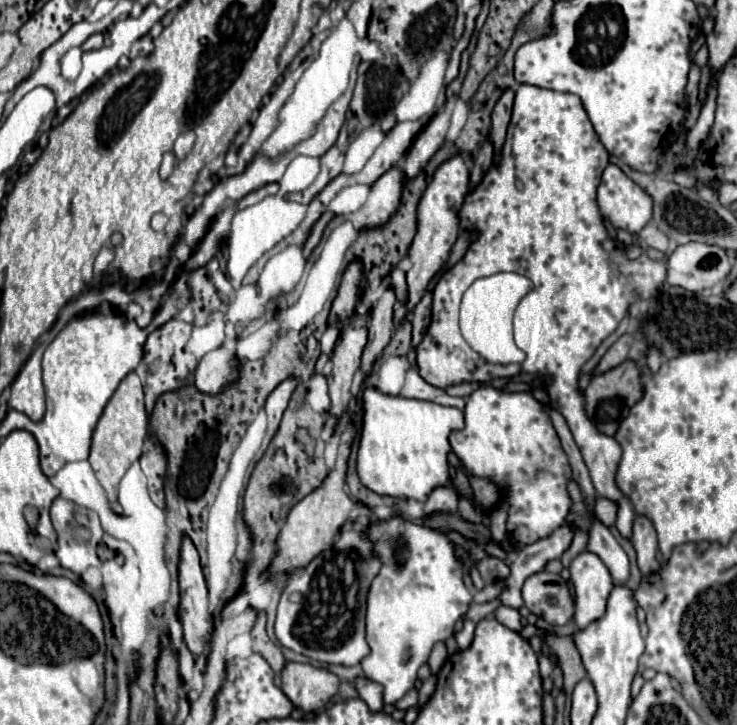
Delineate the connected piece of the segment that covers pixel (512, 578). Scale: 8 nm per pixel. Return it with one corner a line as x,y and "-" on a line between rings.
560,526
558,530
554,530
550,536
540,538
534,544
528,544
524,548
518,550
518,554
514,556
514,562
510,564
510,576
506,578
504,590
500,594
502,604
512,606
512,608
520,608
522,606
522,596
520,596
520,588
524,584
524,580
540,570
544,570
544,564
548,560
556,560
562,556
562,552
570,546
574,532
566,526

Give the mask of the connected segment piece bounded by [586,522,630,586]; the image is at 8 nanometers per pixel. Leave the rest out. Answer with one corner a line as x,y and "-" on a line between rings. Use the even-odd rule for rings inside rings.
596,522
588,534
588,552
596,554
606,568
610,570
610,576
614,580
614,586
624,586
630,578
630,564
628,564
628,556
622,550
622,546
618,544
618,540
612,536
612,532
602,526
600,522

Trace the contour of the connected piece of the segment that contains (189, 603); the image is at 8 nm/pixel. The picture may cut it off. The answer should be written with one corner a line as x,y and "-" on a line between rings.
184,538
182,542
182,556
180,556
180,622
182,622
182,630
184,630
184,642
190,648
190,652
198,658
202,654
206,654
208,646
210,646
210,634
212,634
212,620
208,614
208,588
202,576
202,568
200,568
200,558
198,552
194,548
194,544

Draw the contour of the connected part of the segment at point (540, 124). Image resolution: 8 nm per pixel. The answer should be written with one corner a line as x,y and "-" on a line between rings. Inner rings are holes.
520,84
514,98
512,120
508,126
508,136
502,146
502,160
498,166
492,166
478,188
466,196
464,206
460,210
460,228
476,230
478,240
470,244
464,258
448,268
438,284
434,286
436,308
432,308
432,322
416,348
416,364
418,374
432,386
446,390
448,386
462,382
490,382
494,378
508,378
528,372
536,377
546,378
546,391
550,401
566,418
568,428
582,452
584,464
590,472
594,490
598,496
610,498
618,506
616,528
622,538
630,538
634,510
630,500
618,490
614,476
620,462
620,446
614,438
600,434
594,424
584,414
584,396
578,392
578,374
586,360
590,360
596,348
606,340
626,316
628,308
636,300
646,300
662,282
666,280
666,264
662,260
654,260
648,254
642,254
636,260
628,260
624,256
624,248
616,244
614,238
606,232
604,218
596,204
596,188
600,184
602,170
608,166
608,152
598,140
586,110
576,94
570,92
554,92
536,88
530,84
-
496,272
516,272
532,280
532,290
524,298
524,302
516,310
514,320
514,338
516,346
524,350
526,360
514,364
492,364
476,354
468,342
464,342
458,326
458,308
462,294
466,288
484,276
492,276

